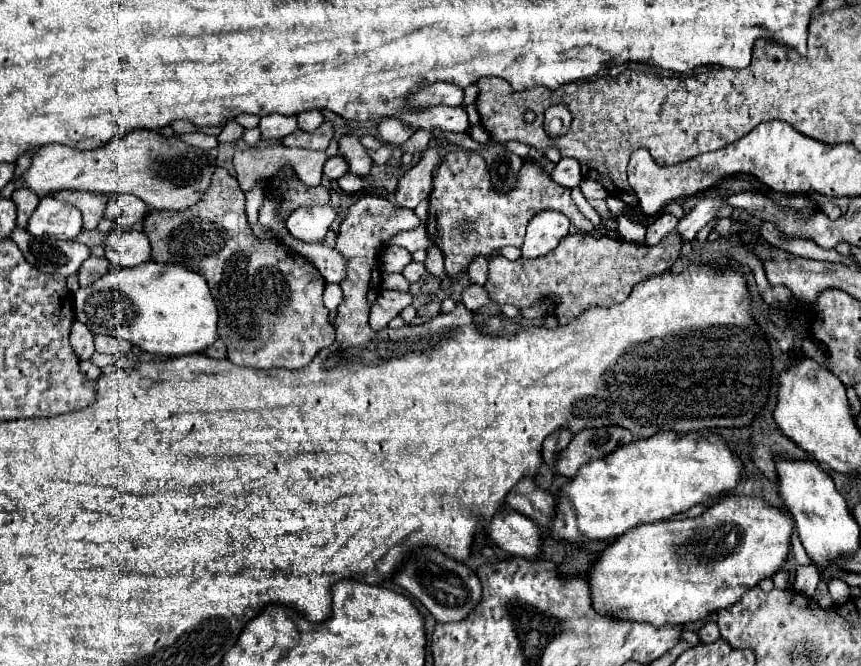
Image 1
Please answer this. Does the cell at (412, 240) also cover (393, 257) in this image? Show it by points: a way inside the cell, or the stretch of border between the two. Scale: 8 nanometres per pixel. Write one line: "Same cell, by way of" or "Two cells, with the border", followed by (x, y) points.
Two cells, with the border (382, 251), (386, 251), (388, 248), (397, 246), (404, 247), (406, 250), (408, 250), (408, 252), (412, 253)

